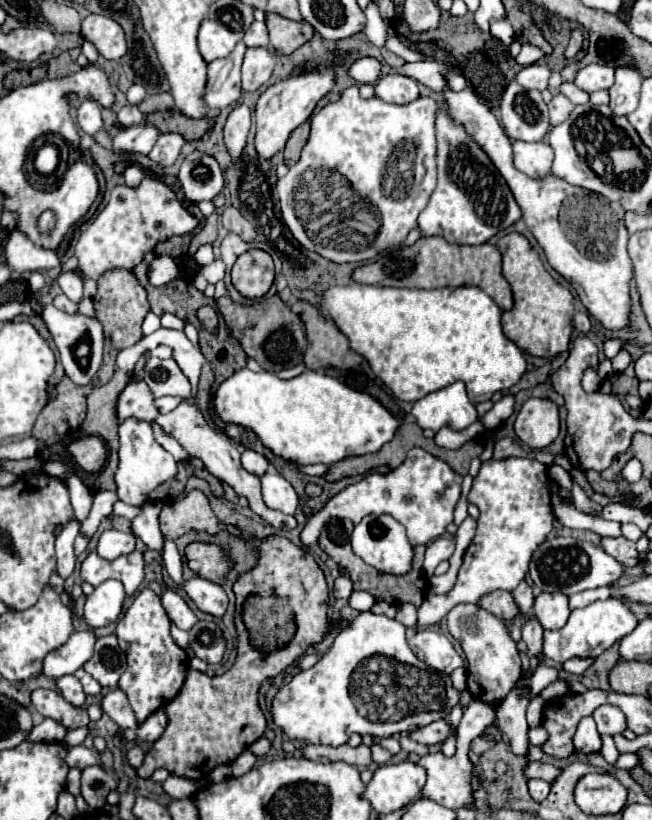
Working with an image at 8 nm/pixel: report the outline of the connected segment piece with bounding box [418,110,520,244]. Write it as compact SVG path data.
M438 110L436 138L438 186L418 216L420 232L422 236L444 236L452 244L484 244L496 232L512 226L520 218L520 208L492 160L468 138L462 126L452 122L446 110Z

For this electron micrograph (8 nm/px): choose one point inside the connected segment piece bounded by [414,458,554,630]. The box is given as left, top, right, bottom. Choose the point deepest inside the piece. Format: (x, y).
(515, 517)

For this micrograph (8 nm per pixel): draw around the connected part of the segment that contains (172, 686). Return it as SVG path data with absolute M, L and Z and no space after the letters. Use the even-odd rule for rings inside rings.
M144 588L136 594L130 608L118 620L116 628L120 650L128 658L128 668L122 674L118 686L128 696L128 702L136 714L138 724L142 724L150 714L164 708L182 688L188 672L188 654L170 636L170 618L156 596L154 590Z

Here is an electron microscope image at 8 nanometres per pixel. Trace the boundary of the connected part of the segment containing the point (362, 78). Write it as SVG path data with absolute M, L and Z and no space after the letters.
M358 56L350 60L348 74L360 84L374 84L382 74L382 62L374 56Z

